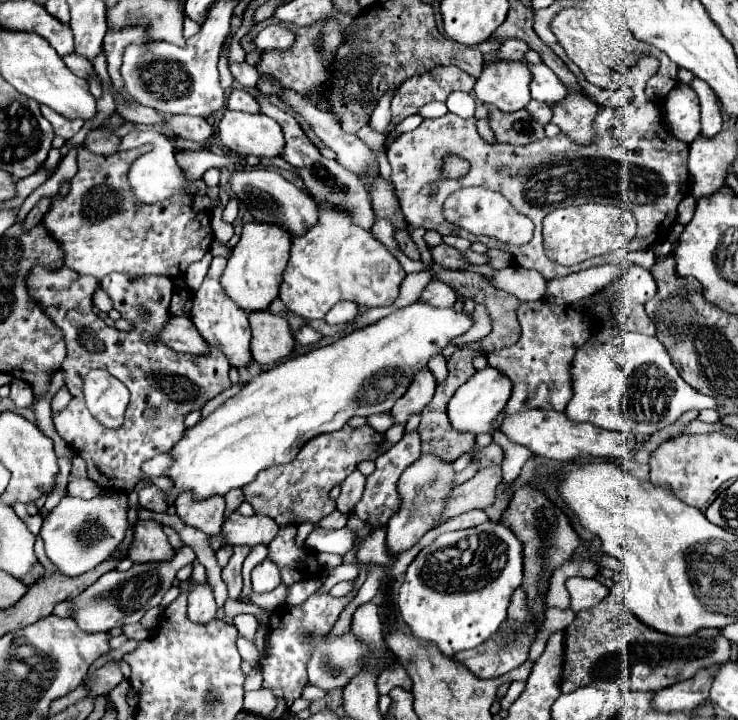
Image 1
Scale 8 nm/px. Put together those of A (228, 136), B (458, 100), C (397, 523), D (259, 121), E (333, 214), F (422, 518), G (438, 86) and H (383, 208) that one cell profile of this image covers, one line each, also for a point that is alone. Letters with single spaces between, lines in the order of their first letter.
A D
B
C F
E
G
H

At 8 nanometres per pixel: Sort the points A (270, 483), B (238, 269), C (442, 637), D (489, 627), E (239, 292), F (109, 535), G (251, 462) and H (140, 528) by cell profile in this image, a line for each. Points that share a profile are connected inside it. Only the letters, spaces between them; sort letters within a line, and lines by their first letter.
A
B E
C D
F
G
H

